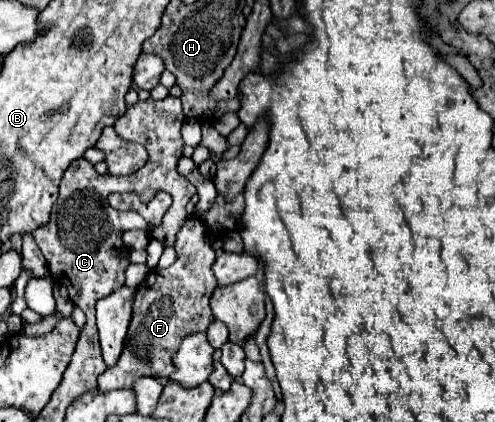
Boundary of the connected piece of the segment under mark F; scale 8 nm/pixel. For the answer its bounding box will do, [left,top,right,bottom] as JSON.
[97,218,217,392]

